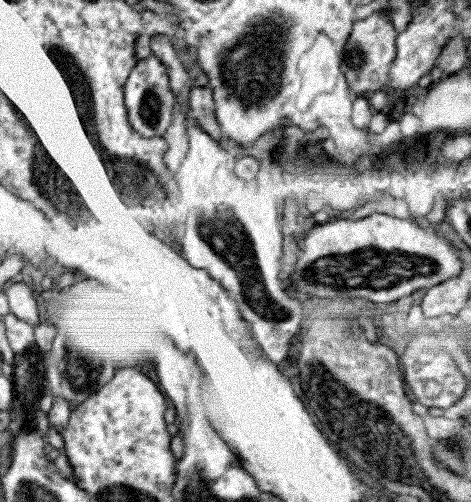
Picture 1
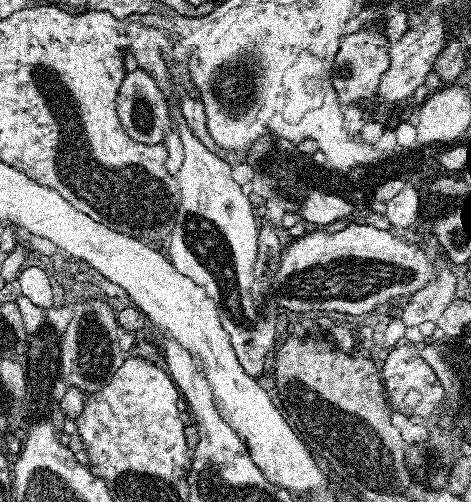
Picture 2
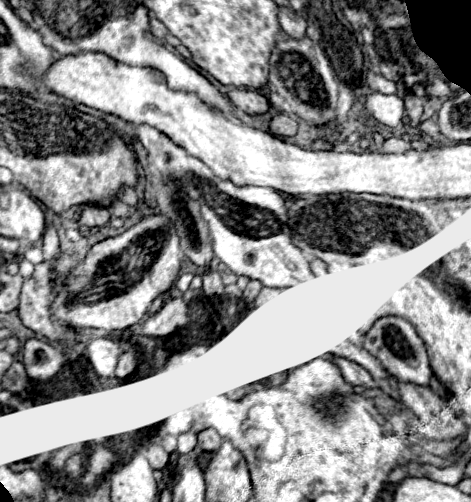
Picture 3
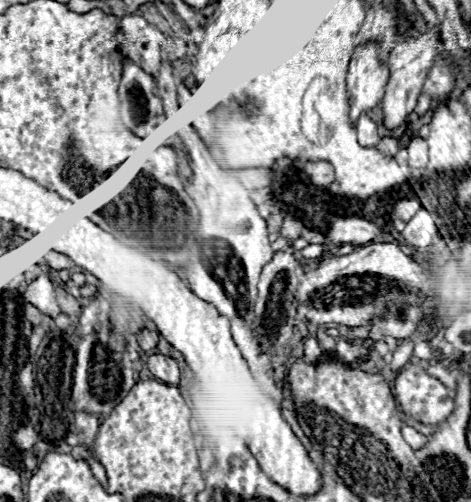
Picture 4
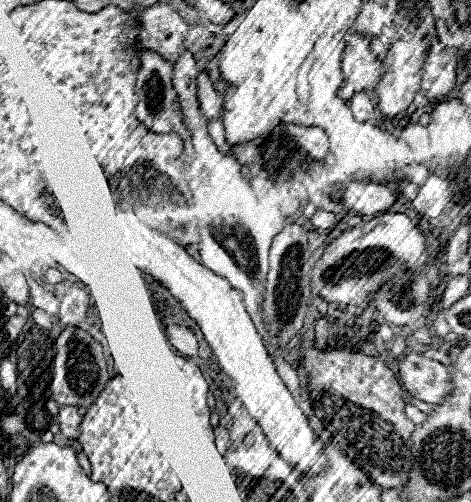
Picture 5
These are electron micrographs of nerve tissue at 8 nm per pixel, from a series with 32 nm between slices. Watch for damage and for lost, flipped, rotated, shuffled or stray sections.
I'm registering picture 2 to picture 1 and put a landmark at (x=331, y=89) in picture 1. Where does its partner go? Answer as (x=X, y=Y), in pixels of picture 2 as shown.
(x=320, y=103)

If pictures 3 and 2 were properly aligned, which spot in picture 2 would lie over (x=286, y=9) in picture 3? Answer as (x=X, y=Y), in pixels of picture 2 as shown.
(x=71, y=421)

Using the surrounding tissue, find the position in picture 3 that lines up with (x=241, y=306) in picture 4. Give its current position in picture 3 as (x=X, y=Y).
(x=212, y=195)

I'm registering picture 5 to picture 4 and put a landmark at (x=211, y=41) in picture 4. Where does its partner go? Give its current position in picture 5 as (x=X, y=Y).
(x=238, y=35)

